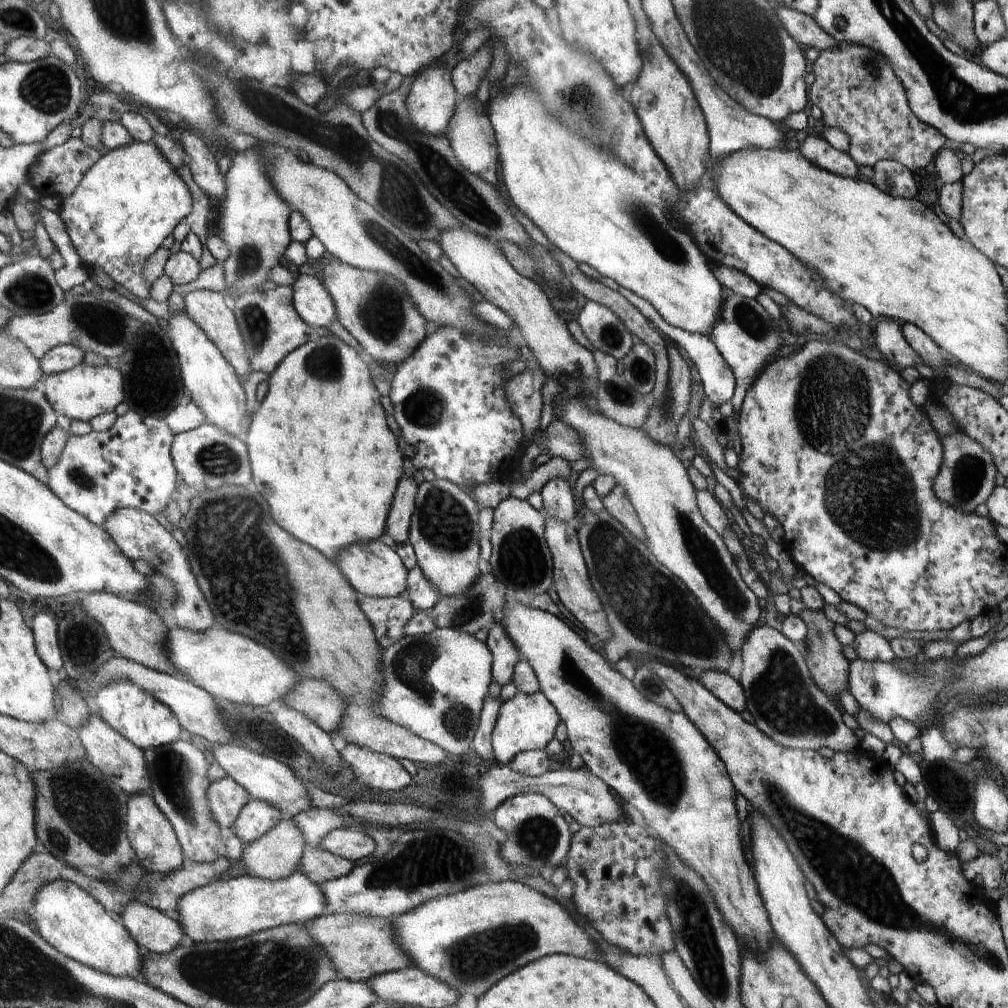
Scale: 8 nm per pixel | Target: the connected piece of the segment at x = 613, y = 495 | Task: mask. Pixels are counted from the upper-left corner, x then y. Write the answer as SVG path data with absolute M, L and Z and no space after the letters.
M617 484L606 496L601 498L601 501L606 512L619 519L636 538L645 542L644 526L642 526L638 512L631 503L630 496L622 485Z

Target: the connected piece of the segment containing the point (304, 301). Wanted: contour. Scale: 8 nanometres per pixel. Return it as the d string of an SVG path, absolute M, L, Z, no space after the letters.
M297 273L296 280L292 285L295 286L295 309L303 317L304 322L307 322L310 326L316 326L316 328L318 326L326 328L332 321L338 320L335 301L326 284L320 282L313 275Z

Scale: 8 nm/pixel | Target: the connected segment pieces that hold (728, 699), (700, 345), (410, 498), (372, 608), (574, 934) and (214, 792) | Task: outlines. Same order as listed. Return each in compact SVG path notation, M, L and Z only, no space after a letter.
M704 671L700 674L700 682L732 710L741 713L747 708L748 702L743 686L727 672Z
M620 286L617 290L632 306L635 306L642 316L645 316L649 321L656 324L657 330L668 340L671 340L674 345L682 346L684 350L687 350L692 362L695 364L695 370L698 370L700 375L700 382L703 384L704 395L715 407L720 407L724 402L728 402L734 394L737 382L732 372L731 366L721 357L718 352L716 345L713 343L712 339L706 338L704 335L699 335L696 333L689 333L678 327L670 326L661 316L658 311L648 302L644 300L641 296L634 294L631 290L625 289Z
M404 475L398 484L394 504L391 505L390 516L387 518L386 532L395 543L402 544L410 541L410 524L414 516L414 498L416 498L416 484L410 480L410 475Z
M407 594L398 597L358 596L358 600L384 650L404 635L404 626L416 612Z
M506 879L504 882L484 882L482 885L471 886L471 888L461 890L459 893L440 895L439 897L431 898L426 904L412 909L411 912L402 913L392 918L395 918L395 934L399 936L399 946L403 947L403 950L407 952L408 956L411 958L411 962L416 964L414 968L424 971L426 974L437 978L440 982L454 988L459 994L458 998L463 994L474 994L478 1000L491 986L494 986L498 981L502 981L503 978L507 977L510 973L514 973L516 969L522 969L523 966L526 966L528 963L548 955L565 954L600 961L596 946L592 944L592 940L590 940L588 935L583 932L582 928L576 924L561 904L554 899L544 896L542 893L537 892L536 889L526 884L514 881L510 882L510 880L506 882Z
M228 776L211 782L207 790L211 813L220 828L232 828L234 821L250 799L252 799L251 794Z

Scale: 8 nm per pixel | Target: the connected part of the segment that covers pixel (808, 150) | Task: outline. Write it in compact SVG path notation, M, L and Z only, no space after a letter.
M807 136L798 148L800 154L817 167L843 177L861 178L857 164L845 152L838 152L821 136Z

